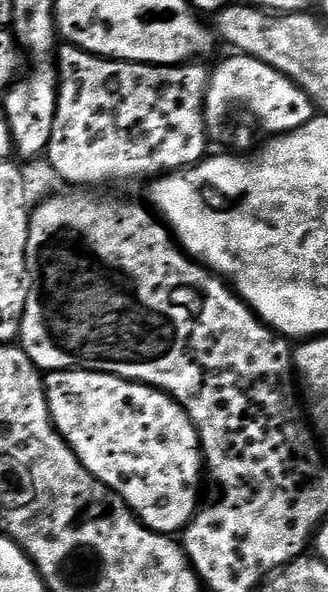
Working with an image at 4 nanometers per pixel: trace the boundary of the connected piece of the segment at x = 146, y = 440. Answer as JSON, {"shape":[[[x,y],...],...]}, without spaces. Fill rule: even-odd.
{"shape":[[[52,370],[45,375],[45,379],[46,399],[50,405],[50,415],[54,420],[54,426],[62,433],[62,439],[76,452],[76,456],[84,464],[87,472],[96,480],[104,483],[112,493],[119,494],[148,529],[167,536],[174,536],[185,531],[186,525],[194,519],[195,514],[199,513],[198,489],[202,486],[202,478],[204,482],[202,441],[198,439],[198,430],[195,428],[193,420],[187,416],[185,408],[162,390],[145,386],[143,382],[129,382],[127,378],[121,378],[115,374],[101,374],[95,370]]]}

